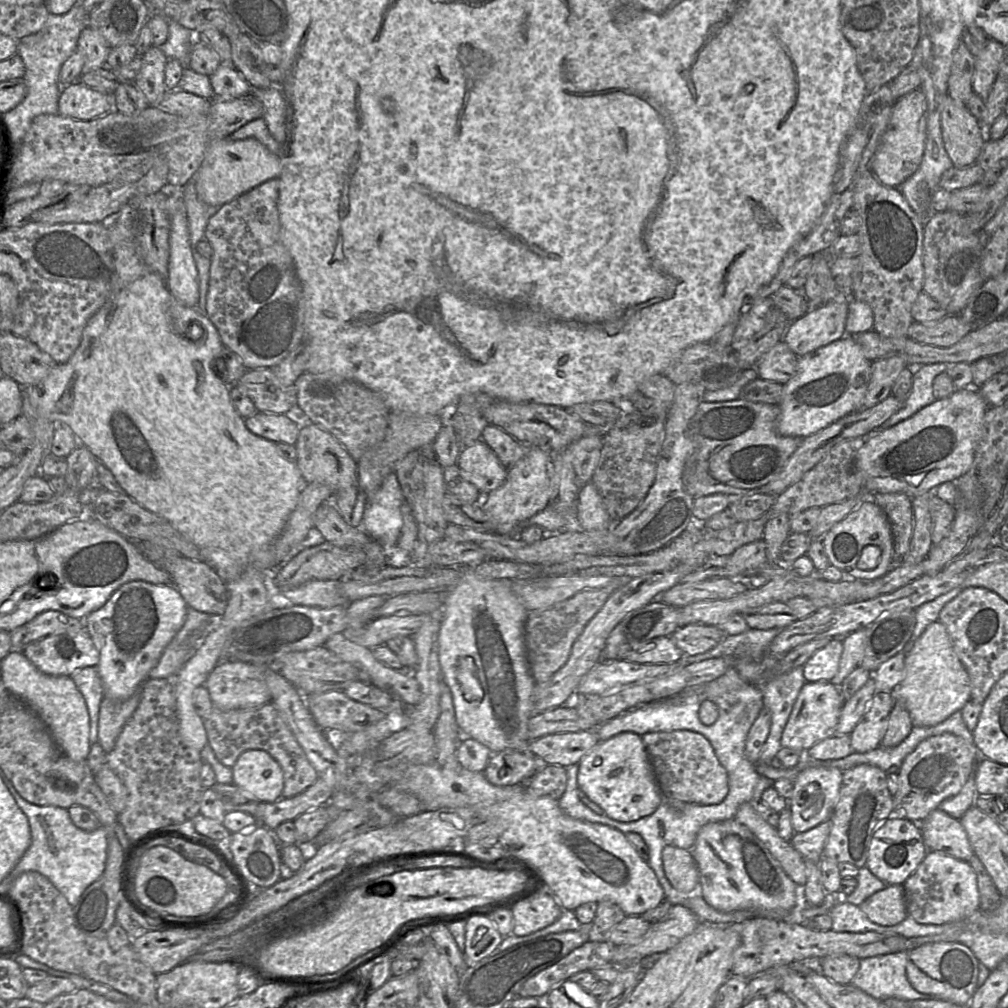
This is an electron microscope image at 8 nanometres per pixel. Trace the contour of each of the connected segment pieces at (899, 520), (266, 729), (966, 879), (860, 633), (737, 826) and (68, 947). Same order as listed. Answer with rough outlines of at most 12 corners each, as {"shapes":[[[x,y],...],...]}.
{"shapes":[[[876,493],[890,523],[895,564],[909,553],[914,530],[911,497]],[[268,702],[203,720],[217,760],[232,768],[246,750],[280,765],[283,798],[318,773]],[[928,851],[903,886],[920,924],[980,909],[969,862]],[[867,628],[843,637],[839,670],[832,682],[840,687],[858,666],[867,644]],[[734,818],[691,854],[716,910],[790,912],[796,884]],[[22,873],[10,894],[23,955],[156,1000],[157,975],[131,945],[76,926],[73,907],[42,874]]]}

